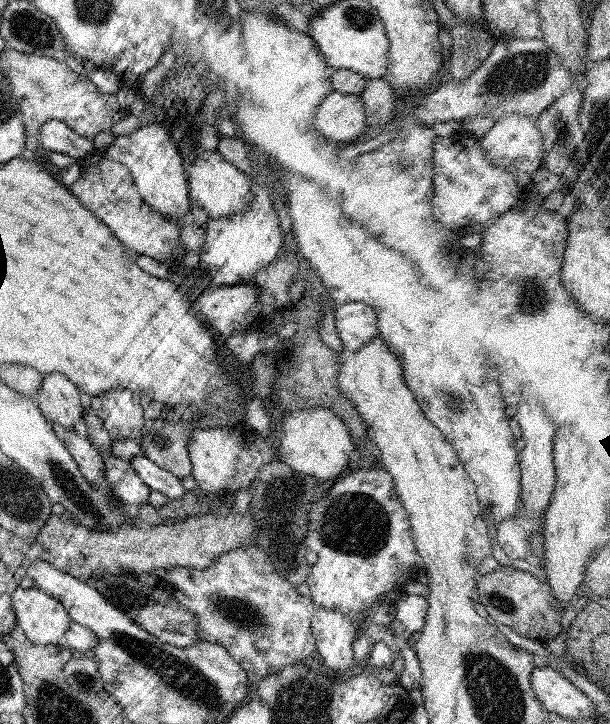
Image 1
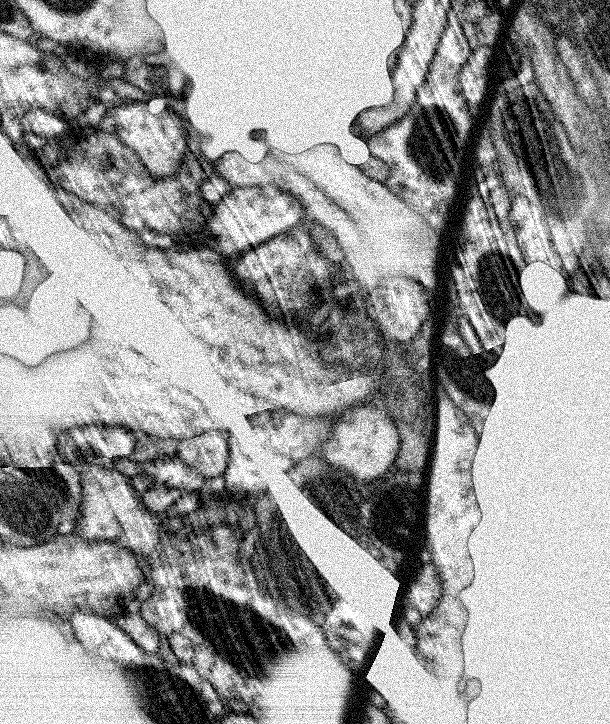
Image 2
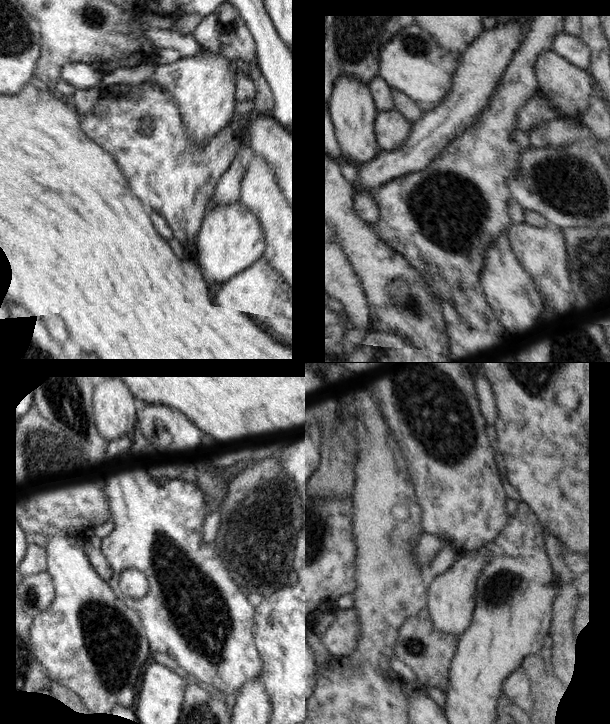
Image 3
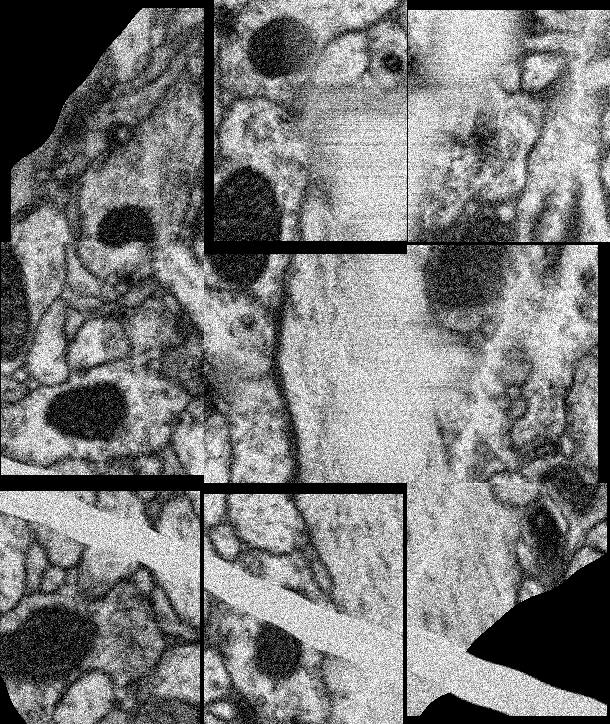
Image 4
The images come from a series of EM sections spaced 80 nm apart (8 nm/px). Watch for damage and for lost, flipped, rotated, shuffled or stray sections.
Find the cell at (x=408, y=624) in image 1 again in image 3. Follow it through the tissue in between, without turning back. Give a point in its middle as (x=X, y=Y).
(x=343, y=637)

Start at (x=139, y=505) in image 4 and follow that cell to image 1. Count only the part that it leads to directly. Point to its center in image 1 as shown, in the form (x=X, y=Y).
(x=284, y=55)

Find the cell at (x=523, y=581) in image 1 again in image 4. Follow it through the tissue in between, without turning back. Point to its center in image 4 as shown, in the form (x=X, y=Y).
(x=392, y=54)

